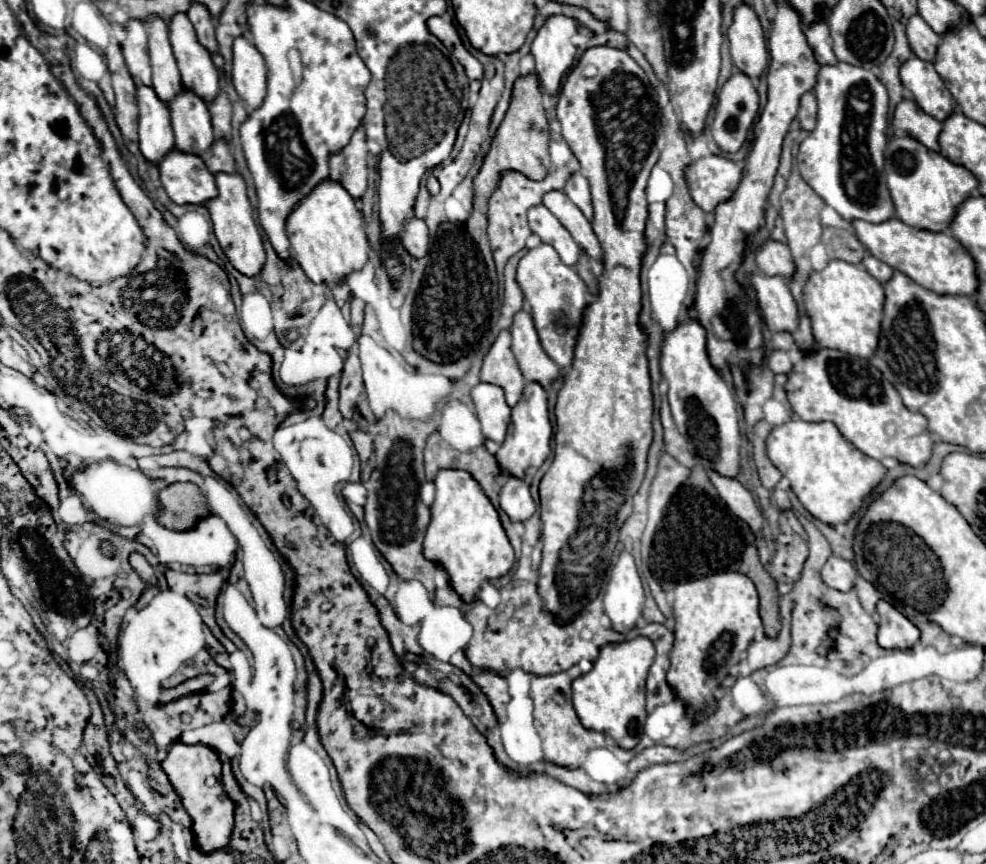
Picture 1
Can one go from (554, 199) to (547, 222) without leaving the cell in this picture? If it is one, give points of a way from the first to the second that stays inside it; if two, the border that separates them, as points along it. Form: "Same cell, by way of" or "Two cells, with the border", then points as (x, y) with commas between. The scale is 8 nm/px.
Two cells, with the border (543, 203), (560, 220), (562, 226), (572, 234), (572, 238), (581, 246), (582, 250)

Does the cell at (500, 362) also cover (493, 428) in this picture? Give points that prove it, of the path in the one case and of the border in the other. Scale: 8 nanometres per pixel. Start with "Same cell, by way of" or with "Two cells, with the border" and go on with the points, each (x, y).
Two cells, with the border (481, 381), (501, 386), (505, 392), (506, 402), (511, 407)

